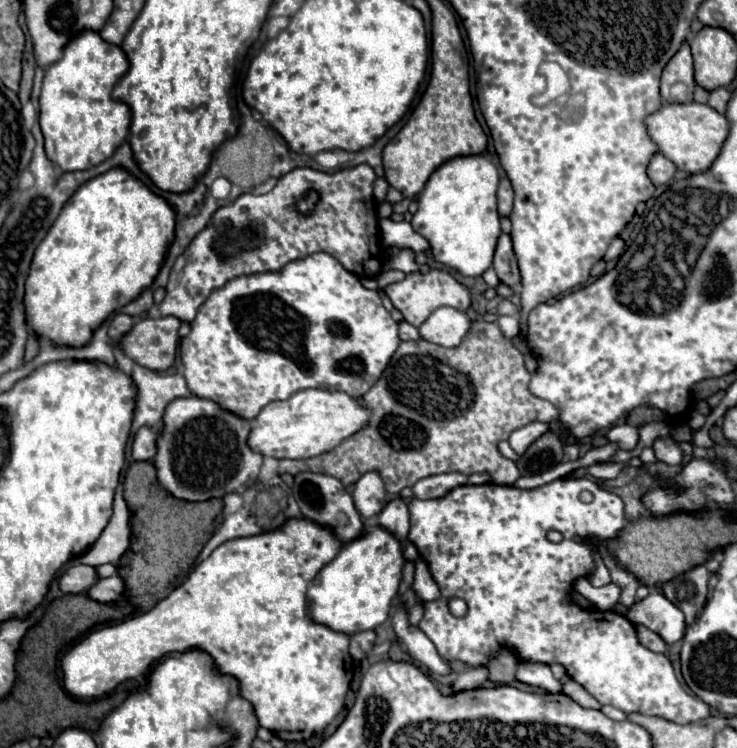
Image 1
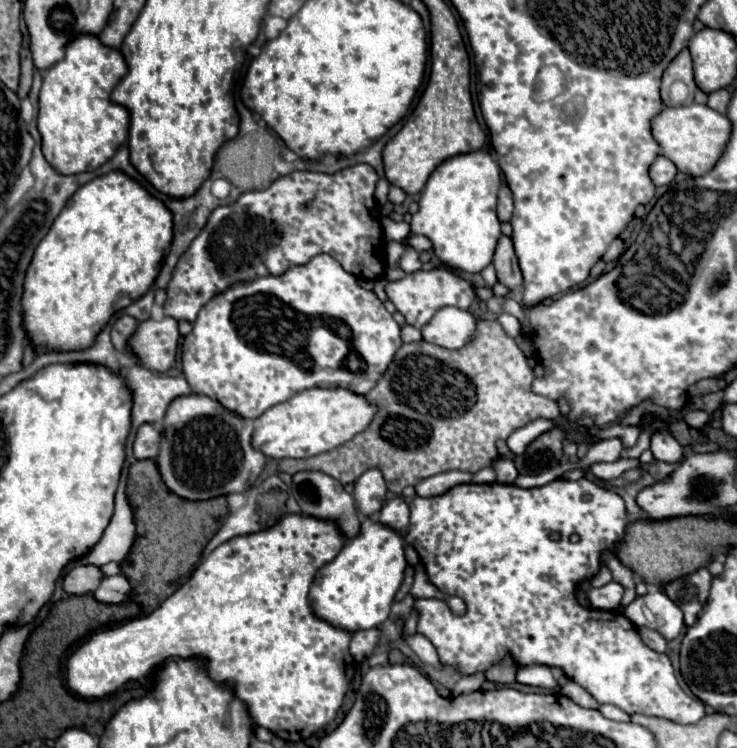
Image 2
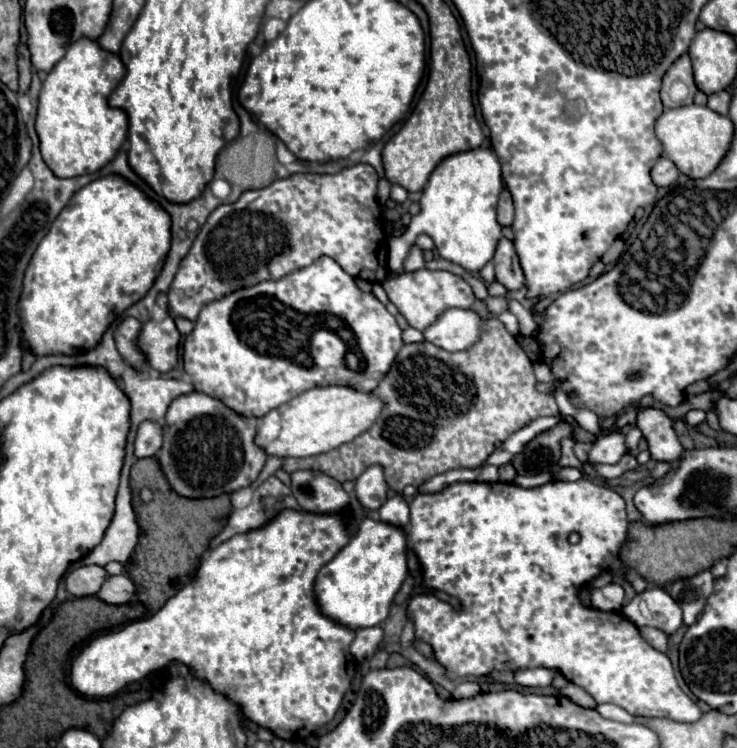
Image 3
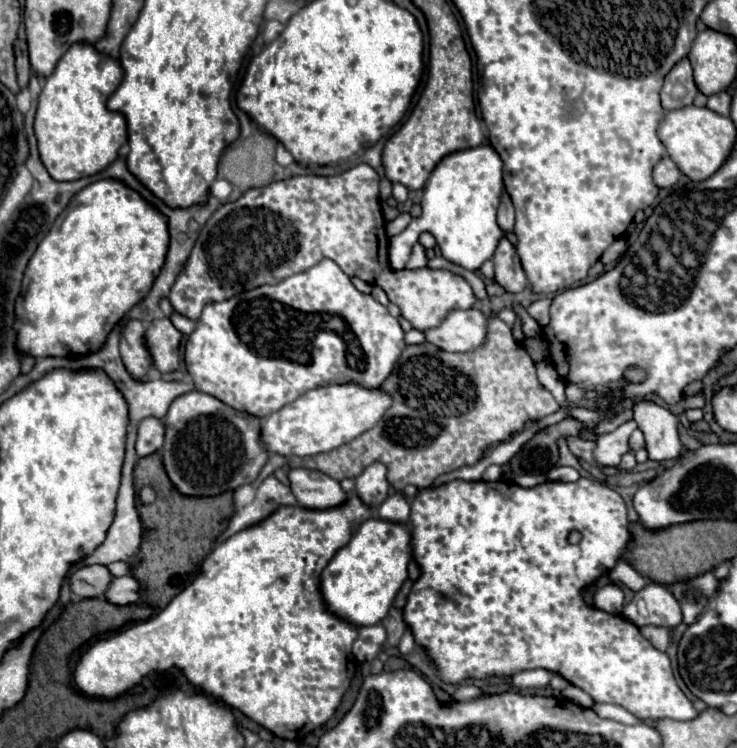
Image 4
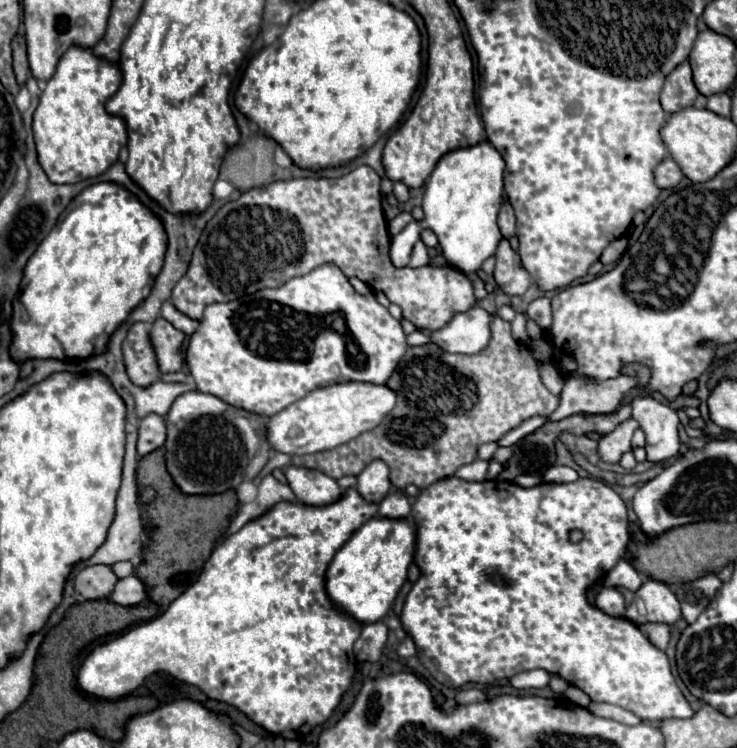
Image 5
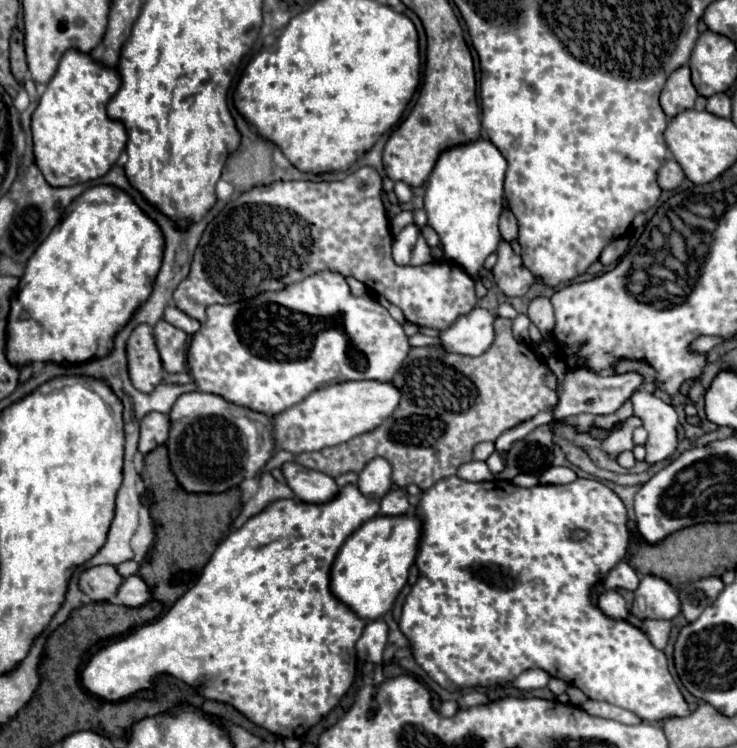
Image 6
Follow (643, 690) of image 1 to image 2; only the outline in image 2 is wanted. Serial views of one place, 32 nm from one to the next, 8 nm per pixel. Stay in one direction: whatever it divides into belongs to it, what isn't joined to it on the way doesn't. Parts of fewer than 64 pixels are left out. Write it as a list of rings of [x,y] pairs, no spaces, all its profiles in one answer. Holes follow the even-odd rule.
[[[558,478],[554,482],[550,482],[548,486],[540,486],[540,488],[518,488],[514,484],[500,484],[500,482],[494,482],[494,484],[456,484],[452,486],[450,490],[446,490],[444,494],[440,496],[430,496],[430,498],[422,498],[422,496],[416,496],[412,502],[410,502],[410,528],[406,532],[406,544],[410,544],[424,568],[426,568],[426,574],[428,574],[428,580],[444,594],[448,596],[458,596],[464,600],[466,604],[466,612],[456,616],[450,606],[444,602],[444,600],[438,600],[438,598],[416,598],[414,600],[414,610],[418,612],[418,634],[426,636],[436,652],[438,652],[438,658],[442,664],[454,668],[458,674],[464,674],[464,676],[470,676],[470,674],[478,674],[478,672],[486,672],[488,668],[492,668],[494,664],[500,664],[506,656],[510,656],[514,660],[516,666],[556,666],[560,668],[566,678],[574,680],[576,684],[580,684],[582,688],[586,688],[598,704],[614,704],[618,708],[622,708],[624,712],[628,714],[644,714],[644,716],[658,716],[658,718],[668,718],[672,722],[678,722],[678,724],[690,724],[690,722],[698,722],[706,712],[704,712],[704,706],[700,700],[696,698],[690,698],[680,686],[678,686],[678,680],[674,676],[674,668],[670,664],[670,658],[666,654],[660,654],[660,652],[654,652],[652,648],[648,648],[636,626],[622,614],[622,612],[602,612],[602,610],[592,610],[592,608],[584,608],[578,604],[576,600],[576,588],[584,582],[584,580],[590,580],[598,570],[600,566],[604,564],[604,554],[606,552],[614,552],[618,542],[622,542],[624,538],[624,532],[626,532],[626,508],[624,508],[624,500],[608,490],[608,488],[602,488],[598,484],[594,484],[592,480],[576,480],[576,482],[570,482],[570,480],[564,480],[564,478]],[[550,534],[560,534],[560,540],[552,540]],[[572,534],[578,534],[580,540],[576,544],[570,542],[570,536]]]

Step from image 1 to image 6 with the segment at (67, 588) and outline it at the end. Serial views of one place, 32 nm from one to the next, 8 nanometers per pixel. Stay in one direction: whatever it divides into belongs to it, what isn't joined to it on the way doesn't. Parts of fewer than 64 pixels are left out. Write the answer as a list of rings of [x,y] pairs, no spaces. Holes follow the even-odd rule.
[[[96,566],[80,574],[80,590],[94,602],[116,600],[116,592],[124,578],[114,566]]]

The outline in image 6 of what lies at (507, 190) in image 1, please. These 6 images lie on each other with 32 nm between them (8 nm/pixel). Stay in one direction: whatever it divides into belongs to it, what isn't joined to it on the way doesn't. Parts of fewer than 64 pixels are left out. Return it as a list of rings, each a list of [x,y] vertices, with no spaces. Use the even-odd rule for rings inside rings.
[[[504,210],[500,216],[500,234],[506,242],[512,242],[518,238],[518,224],[516,224],[516,218],[512,216],[510,210]]]

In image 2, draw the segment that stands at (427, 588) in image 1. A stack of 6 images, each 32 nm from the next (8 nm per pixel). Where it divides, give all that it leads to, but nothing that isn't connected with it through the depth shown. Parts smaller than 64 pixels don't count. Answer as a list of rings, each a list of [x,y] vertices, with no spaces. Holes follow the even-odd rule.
[[[420,564],[416,568],[416,576],[414,576],[414,586],[410,590],[410,594],[414,598],[436,598],[438,596],[438,588],[432,586],[426,578],[426,572],[424,572],[424,566]]]

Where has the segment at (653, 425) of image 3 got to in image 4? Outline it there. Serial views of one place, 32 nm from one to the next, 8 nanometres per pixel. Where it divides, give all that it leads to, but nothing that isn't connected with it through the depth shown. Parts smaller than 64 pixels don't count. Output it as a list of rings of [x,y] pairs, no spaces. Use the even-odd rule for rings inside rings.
[[[636,400],[632,410],[634,420],[646,438],[648,458],[654,462],[678,458],[682,452],[682,444],[676,430],[678,416],[652,400]]]

